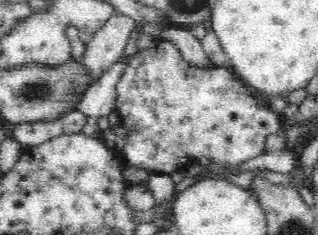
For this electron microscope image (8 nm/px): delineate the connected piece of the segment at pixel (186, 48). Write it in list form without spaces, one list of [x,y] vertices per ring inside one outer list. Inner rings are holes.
[[[168,26],[160,30],[162,40],[171,42],[184,57],[184,60],[197,67],[212,67],[209,58],[203,51],[200,40],[194,37],[189,27]]]

